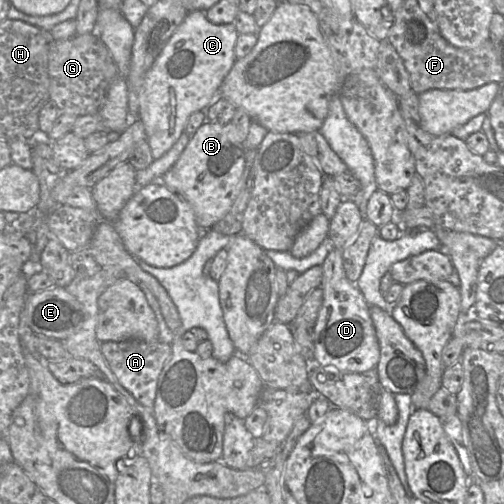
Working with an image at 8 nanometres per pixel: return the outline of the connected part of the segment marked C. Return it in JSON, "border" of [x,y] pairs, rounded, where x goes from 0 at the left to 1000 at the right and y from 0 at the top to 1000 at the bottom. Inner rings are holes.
{"border":[[[377,22],[308,117],[286,157],[274,224],[306,317],[319,313],[367,262],[377,228],[409,216],[433,190],[444,157],[470,119],[466,91],[472,71],[462,46],[425,48],[411,38],[405,22]]]}

